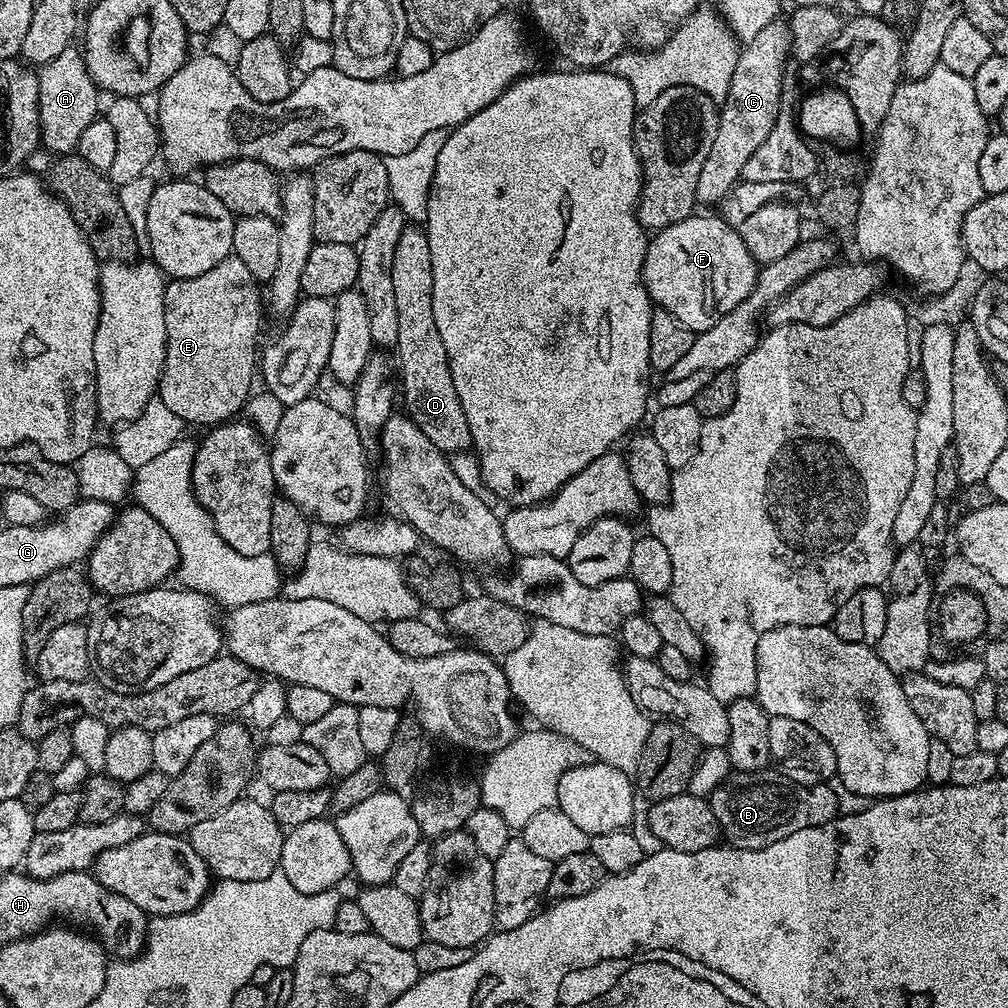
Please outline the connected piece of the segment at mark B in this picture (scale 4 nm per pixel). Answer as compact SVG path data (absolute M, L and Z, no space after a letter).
M776 770L733 771L712 791L707 802L714 810L714 818L718 818L721 837L731 847L746 850L765 848L790 838L790 834L798 834L798 830L822 826L836 819L840 812L838 798L834 798L834 790L827 782L794 784Z

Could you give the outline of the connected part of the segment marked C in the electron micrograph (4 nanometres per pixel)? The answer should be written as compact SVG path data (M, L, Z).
M777 19L761 31L750 41L742 44L738 54L738 62L734 66L734 78L730 78L730 90L728 99L723 101L719 109L720 125L714 134L714 142L710 142L710 154L706 162L702 162L702 174L698 174L698 186L696 187L697 205L716 204L720 199L727 197L735 184L740 183L746 162L750 162L750 154L770 138L770 130L774 130L776 119L782 107L780 91L784 88L784 63L790 60L790 41L788 38L788 26L783 19Z

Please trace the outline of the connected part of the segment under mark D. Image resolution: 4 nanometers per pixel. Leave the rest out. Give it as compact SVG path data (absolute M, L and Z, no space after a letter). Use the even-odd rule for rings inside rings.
M405 227L404 233L400 238L398 238L398 246L394 250L394 270L392 271L392 277L394 278L394 302L398 306L398 342L396 343L394 352L395 355L400 355L400 364L398 360L398 380L402 385L402 404L405 404L405 406L408 407L405 408L406 414L416 423L418 430L422 430L422 434L426 434L426 438L430 438L430 442L434 442L434 446L438 446L440 452L445 454L455 454L472 448L470 426L466 422L466 414L462 414L462 402L458 402L458 390L454 390L454 382L452 381L452 375L450 374L446 346L442 346L442 334L438 334L438 326L434 326L434 306L432 305L432 263L430 262L430 246L428 245L428 237L423 231L421 231L421 229L419 232L416 228L419 227Z

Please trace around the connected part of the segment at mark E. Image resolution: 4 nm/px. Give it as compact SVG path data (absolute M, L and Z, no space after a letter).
M231 255L228 259L218 262L214 270L206 270L206 274L198 274L198 278L186 278L185 280L172 280L164 290L164 313L166 314L166 358L160 375L160 386L158 398L166 402L173 414L184 420L185 425L204 424L203 426L215 426L228 421L237 415L236 412L245 407L248 403L252 388L252 375L255 377L258 372L258 344L256 339L260 336L260 306L262 310L262 292L259 292L258 281L246 270L246 265L236 256Z

